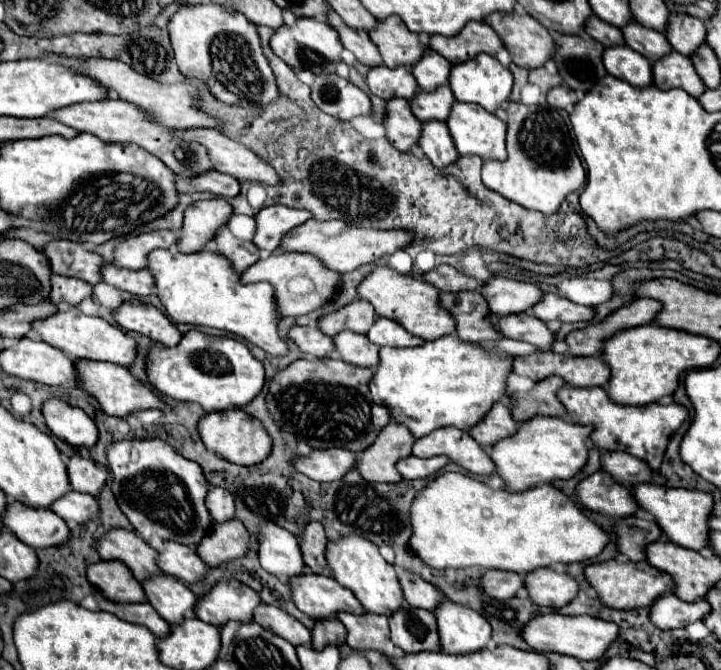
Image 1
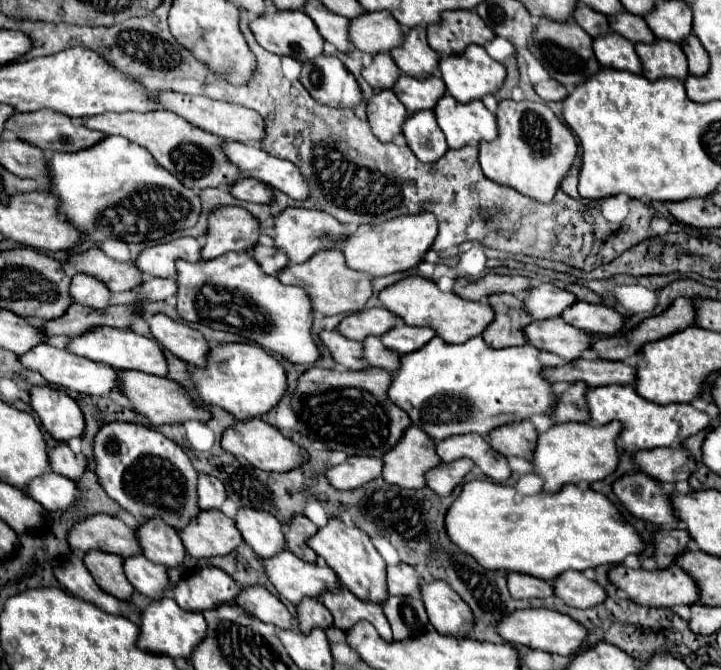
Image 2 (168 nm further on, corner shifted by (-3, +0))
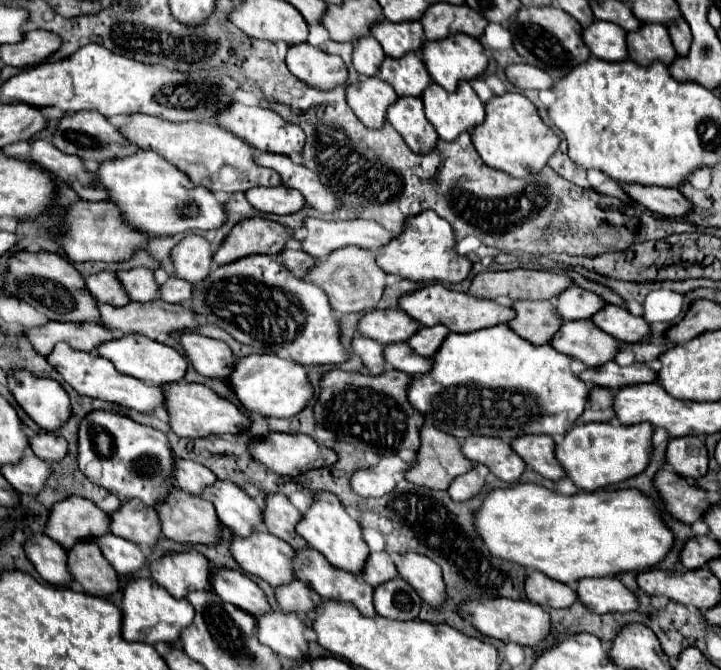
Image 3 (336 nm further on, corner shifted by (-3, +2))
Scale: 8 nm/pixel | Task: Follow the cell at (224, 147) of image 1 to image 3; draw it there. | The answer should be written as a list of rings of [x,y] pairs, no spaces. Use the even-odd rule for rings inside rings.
[[[258,151],[254,161],[262,167],[274,169],[280,175],[284,185],[288,185],[290,189],[300,191],[304,201],[310,207],[318,209],[320,213],[330,213],[332,209],[338,207],[338,199],[320,183],[318,175],[314,171],[308,171],[300,163],[294,163],[288,155]]]

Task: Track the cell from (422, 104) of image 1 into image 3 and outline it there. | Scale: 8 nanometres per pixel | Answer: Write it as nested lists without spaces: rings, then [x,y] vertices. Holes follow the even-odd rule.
[[[404,55],[404,59],[384,59],[380,79],[390,83],[398,97],[420,97],[432,83],[424,61],[418,55]]]

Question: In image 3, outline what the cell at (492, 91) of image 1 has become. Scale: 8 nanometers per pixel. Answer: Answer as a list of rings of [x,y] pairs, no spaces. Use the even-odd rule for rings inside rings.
[[[450,35],[448,39],[424,43],[422,61],[432,81],[446,91],[456,91],[458,81],[472,81],[488,67],[488,57],[480,41],[468,35]]]

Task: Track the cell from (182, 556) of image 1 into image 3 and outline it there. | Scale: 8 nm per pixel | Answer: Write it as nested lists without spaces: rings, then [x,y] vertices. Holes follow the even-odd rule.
[[[124,503],[116,513],[110,515],[112,525],[110,531],[122,539],[128,539],[136,545],[142,547],[154,547],[162,539],[162,527],[160,527],[160,517],[154,507],[144,507],[142,503]]]

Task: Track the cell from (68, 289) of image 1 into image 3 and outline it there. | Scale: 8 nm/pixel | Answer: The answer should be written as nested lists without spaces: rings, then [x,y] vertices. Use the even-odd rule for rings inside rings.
[[[110,271],[94,273],[94,275],[86,277],[84,281],[86,281],[86,289],[90,291],[90,295],[100,303],[108,303],[112,307],[122,307],[130,301],[130,297],[120,287],[116,275]]]

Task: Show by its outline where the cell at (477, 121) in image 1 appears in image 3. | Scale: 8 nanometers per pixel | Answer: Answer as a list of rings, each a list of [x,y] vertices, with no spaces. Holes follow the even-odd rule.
[[[432,83],[424,91],[424,109],[428,121],[444,141],[454,141],[460,133],[484,123],[484,103],[478,99],[470,83],[460,83],[460,91],[448,93]]]

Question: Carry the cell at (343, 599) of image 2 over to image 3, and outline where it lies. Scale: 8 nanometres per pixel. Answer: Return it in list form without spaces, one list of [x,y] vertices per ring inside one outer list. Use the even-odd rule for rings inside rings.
[[[310,547],[298,551],[298,555],[304,567],[300,567],[296,577],[304,581],[310,589],[314,589],[322,599],[352,603],[362,615],[376,617],[374,603],[372,603],[374,589],[368,583],[364,583],[364,579],[334,569],[330,563],[326,563],[326,559],[318,551]]]

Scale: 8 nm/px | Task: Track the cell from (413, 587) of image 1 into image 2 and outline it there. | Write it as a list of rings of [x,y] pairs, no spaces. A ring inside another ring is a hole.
[[[398,563],[386,567],[386,583],[390,595],[418,595],[420,577],[416,575],[414,567]]]

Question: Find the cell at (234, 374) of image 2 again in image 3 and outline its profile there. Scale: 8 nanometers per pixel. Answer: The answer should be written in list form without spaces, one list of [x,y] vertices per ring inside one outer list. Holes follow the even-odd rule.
[[[254,353],[238,359],[236,367],[230,373],[230,387],[246,411],[260,413],[264,417],[294,417],[306,407],[312,397],[312,387],[308,383],[304,367],[274,353]]]

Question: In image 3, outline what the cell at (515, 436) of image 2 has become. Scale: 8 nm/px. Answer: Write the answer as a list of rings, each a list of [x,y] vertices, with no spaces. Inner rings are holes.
[[[522,435],[510,441],[512,451],[516,451],[524,463],[546,479],[562,479],[564,469],[554,459],[554,441],[548,435]]]

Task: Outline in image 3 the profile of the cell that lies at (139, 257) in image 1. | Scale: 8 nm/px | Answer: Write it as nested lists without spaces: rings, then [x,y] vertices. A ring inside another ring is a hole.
[[[186,235],[172,251],[170,259],[176,277],[196,283],[212,269],[212,245],[200,235]]]

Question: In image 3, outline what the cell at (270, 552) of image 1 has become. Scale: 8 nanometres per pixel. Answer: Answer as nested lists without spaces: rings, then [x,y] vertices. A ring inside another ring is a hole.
[[[218,479],[202,497],[214,503],[220,521],[240,537],[250,537],[252,531],[258,531],[264,525],[264,515],[256,501],[230,481]]]

